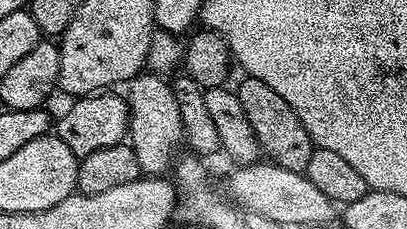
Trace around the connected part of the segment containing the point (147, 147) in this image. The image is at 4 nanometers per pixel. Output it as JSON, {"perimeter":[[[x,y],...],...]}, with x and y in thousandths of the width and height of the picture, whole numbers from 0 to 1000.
{"perimeter":[[[344,314],[322,345],[317,389],[307,410],[317,489],[312,603],[327,664],[337,664],[344,747],[361,769],[408,764],[423,738],[430,672],[452,633],[445,489],[435,489],[435,437],[425,437],[413,345],[378,314]]]}

